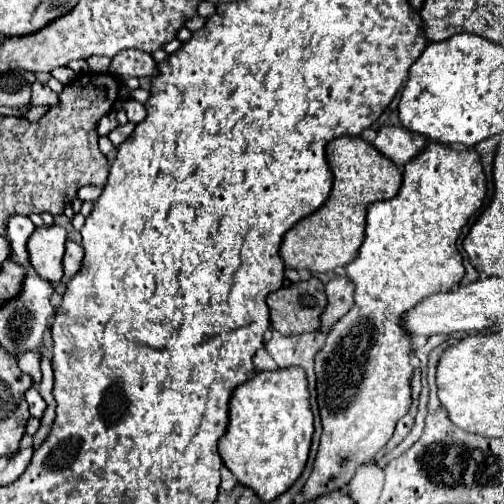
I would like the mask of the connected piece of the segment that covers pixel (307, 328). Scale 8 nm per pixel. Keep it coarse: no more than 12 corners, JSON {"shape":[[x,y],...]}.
{"shape":[[318,278],[266,298],[272,328],[316,332],[326,306]]}

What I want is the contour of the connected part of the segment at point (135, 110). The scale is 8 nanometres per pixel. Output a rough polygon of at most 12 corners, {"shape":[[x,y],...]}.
{"shape":[[136,100],[124,104],[128,122],[140,124],[146,108]]}

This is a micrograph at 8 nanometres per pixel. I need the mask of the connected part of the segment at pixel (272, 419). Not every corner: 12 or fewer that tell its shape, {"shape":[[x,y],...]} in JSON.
{"shape":[[304,370],[234,390],[224,466],[262,502],[308,460]]}

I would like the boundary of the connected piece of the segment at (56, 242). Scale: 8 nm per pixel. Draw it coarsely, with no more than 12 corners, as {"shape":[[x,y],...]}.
{"shape":[[40,226],[28,238],[34,270],[62,280],[66,230]]}

